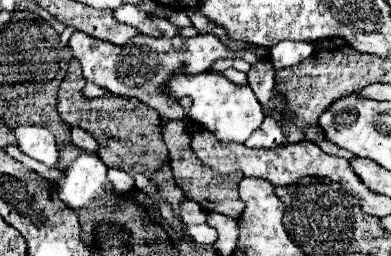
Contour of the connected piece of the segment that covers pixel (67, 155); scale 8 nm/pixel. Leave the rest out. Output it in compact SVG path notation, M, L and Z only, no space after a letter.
M73 144L71 146L65 146L65 148L61 148L59 150L59 166L67 166L69 162L73 162L75 158L77 158L77 154L81 154L83 150L79 150L79 148L75 148Z

